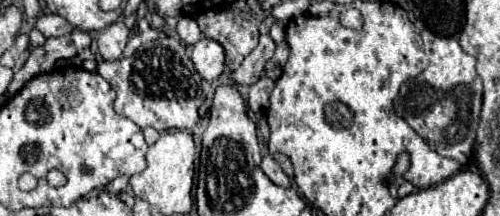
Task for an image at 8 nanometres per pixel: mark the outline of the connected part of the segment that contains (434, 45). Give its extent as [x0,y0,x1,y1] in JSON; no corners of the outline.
[395,32,481,164]

